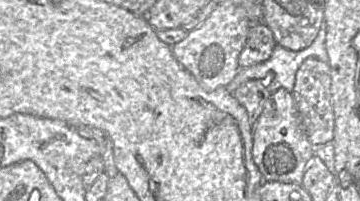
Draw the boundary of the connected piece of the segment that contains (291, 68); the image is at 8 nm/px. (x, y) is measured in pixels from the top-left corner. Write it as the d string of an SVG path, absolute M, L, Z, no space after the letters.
M323 19L316 38L305 49L292 51L276 44L267 60L239 69L234 78L225 86L226 89L232 94L238 86L248 80L261 80L270 94L279 88L292 93L296 73L306 59L315 58L322 62L329 62L325 45L326 32L327 25Z

